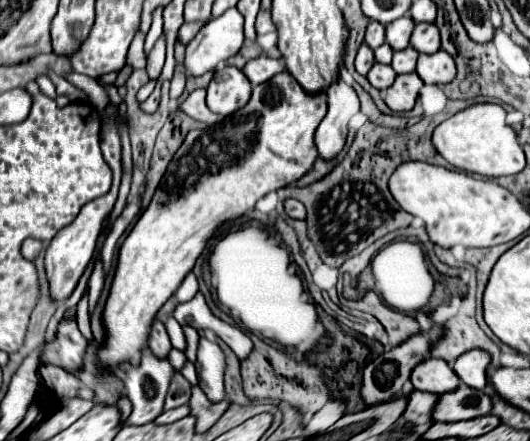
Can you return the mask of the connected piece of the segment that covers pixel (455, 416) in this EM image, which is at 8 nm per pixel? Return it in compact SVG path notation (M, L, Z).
M457 387L451 393L443 393L433 419L435 421L463 421L473 417L483 417L491 413L493 397L485 395L483 391L475 391L471 387Z

